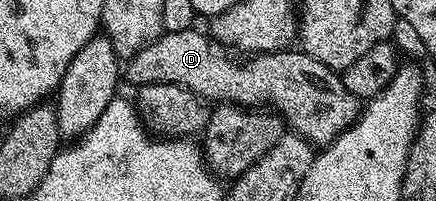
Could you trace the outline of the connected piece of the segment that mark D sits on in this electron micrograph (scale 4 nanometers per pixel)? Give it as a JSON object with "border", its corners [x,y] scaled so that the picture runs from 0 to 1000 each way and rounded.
{"border":[[[427,139],[404,159],[376,159],[342,229],[326,239],[312,279],[298,284],[287,318],[287,398],[307,428],[330,418],[404,418],[431,438],[468,507],[493,517],[544,517],[562,537],[592,542],[619,527],[649,582],[651,622],[718,726],[748,726],[768,701],[771,677],[810,617],[828,552],[821,478],[791,448],[784,373],[771,343],[727,308],[727,289],[704,274],[693,249],[651,249],[644,259],[589,259],[569,274],[567,299],[546,299],[518,219],[502,214],[472,154]]]}

